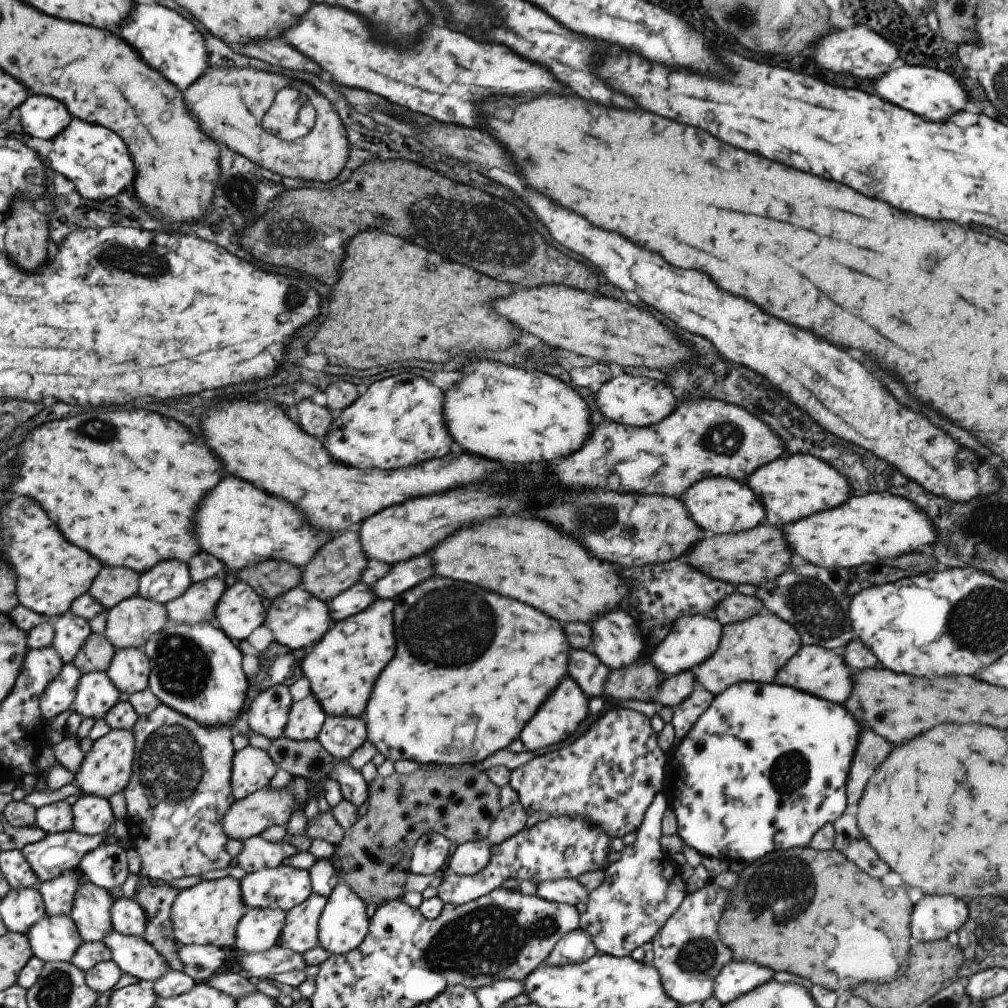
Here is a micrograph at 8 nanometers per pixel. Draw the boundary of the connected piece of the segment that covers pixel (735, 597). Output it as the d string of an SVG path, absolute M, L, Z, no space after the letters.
M739 592L731 593L725 596L709 615L719 621L719 624L726 625L732 622L743 622L747 618L751 618L753 614L761 612L763 604L759 602L759 598L753 595L743 595Z

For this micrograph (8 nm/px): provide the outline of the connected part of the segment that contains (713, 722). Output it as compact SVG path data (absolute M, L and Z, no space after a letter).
M740 682L732 684L721 694L713 697L713 702L709 704L709 708L701 713L701 716L695 720L695 724L691 726L691 730L671 750L671 756L666 758L660 792L665 797L668 808L675 815L677 836L685 845L696 850L701 856L717 858L727 863L740 862L746 864L761 858L764 854L775 852L775 850L807 847L813 834L823 824L827 824L827 822L833 824L845 810L847 799L844 794L844 782L861 731L862 729L855 722L855 718L841 704L833 704L806 692L801 692L796 688L775 683Z

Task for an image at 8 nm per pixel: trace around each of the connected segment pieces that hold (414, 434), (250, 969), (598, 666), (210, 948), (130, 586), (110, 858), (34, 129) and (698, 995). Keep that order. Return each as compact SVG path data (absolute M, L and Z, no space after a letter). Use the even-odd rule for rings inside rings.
M409 372L384 376L372 382L362 395L357 395L347 408L334 415L333 424L321 439L323 448L333 462L345 464L359 470L395 470L406 466L415 466L434 458L440 459L449 451L451 436L443 420L443 394L441 389L425 382L423 378L411 376Z
M275 946L257 954L237 952L235 956L244 975L255 976L255 978L258 976L259 979L272 977L273 974L280 972L304 971L307 967L303 964L302 954L281 946Z
M569 649L567 675L587 698L603 697L603 684L609 669L590 651Z
M178 945L177 959L183 964L183 972L196 984L207 982L225 961L221 948L213 945Z
M102 565L87 593L106 611L131 595L136 595L139 575L125 567Z
M101 843L81 857L77 870L99 888L106 891L117 888L130 874L125 852L125 848L115 843Z
M28 93L25 102L16 108L23 132L29 136L51 140L69 122L71 114L58 100Z
M709 880L694 892L687 892L679 908L667 918L659 932L651 938L652 965L659 972L663 990L679 1005L702 1003L711 997L713 980L719 970L731 962L731 950L719 940L718 922L729 900L727 889L719 888Z

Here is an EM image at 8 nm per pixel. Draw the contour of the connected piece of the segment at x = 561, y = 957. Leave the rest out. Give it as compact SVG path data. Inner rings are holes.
M581 928L567 932L559 938L557 944L545 958L545 966L563 966L564 964L582 963L597 954L591 936Z

